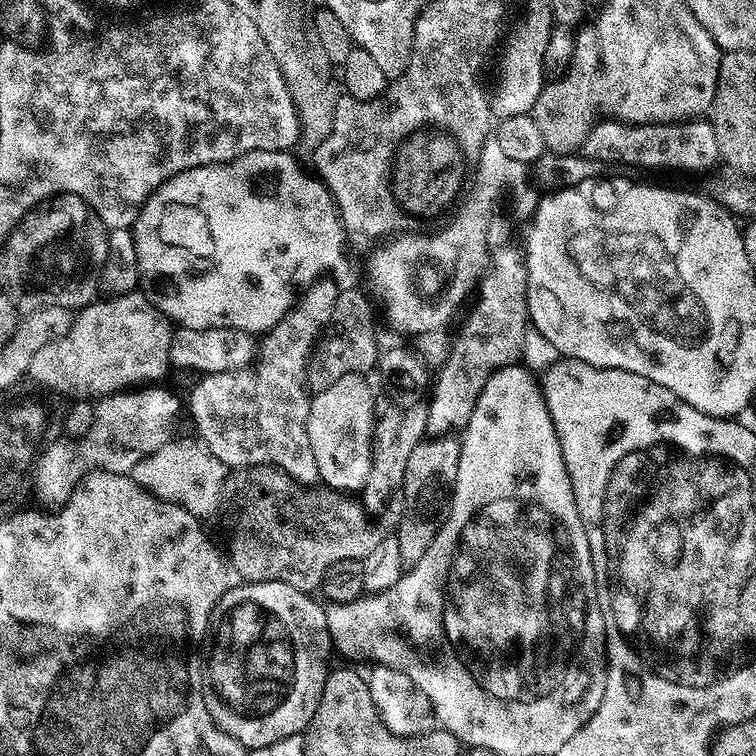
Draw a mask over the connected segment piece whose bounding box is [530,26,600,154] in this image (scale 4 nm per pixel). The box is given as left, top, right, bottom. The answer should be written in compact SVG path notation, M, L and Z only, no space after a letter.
M580 26L575 29L572 42L572 60L563 73L549 79L538 94L530 115L534 126L538 126L538 134L542 134L545 149L551 152L573 153L574 148L583 145L588 129L594 123L594 77L597 75L600 51L596 45L595 27Z

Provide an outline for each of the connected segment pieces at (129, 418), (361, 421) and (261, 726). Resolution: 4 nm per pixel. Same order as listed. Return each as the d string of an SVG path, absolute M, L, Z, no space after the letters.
M148 386L143 390L118 391L105 394L95 401L94 422L85 436L79 438L61 438L47 445L41 451L30 477L30 488L36 492L37 505L59 506L68 499L73 488L88 475L89 472L131 473L133 466L142 458L158 450L163 444L173 439L172 431L176 428L176 419L182 416L182 400L175 396L175 391L167 392L164 386Z
M361 373L346 374L338 382L319 389L311 397L306 418L310 450L318 462L320 480L333 492L356 494L361 491L374 453L374 395Z
M240 582L240 585L229 587L228 591L222 594L222 598L216 604L216 610L212 613L210 625L210 643L208 648L208 661L202 667L202 687L204 689L204 701L214 718L216 726L230 738L234 738L243 748L249 750L266 750L274 742L282 742L282 738L299 736L308 727L310 718L314 718L314 710L318 706L318 698L322 698L322 686L326 682L330 671L328 664L328 652L333 651L332 639L328 637L326 626L326 608L319 599L313 598L309 593L302 590L294 590L294 586L286 586L282 582Z

